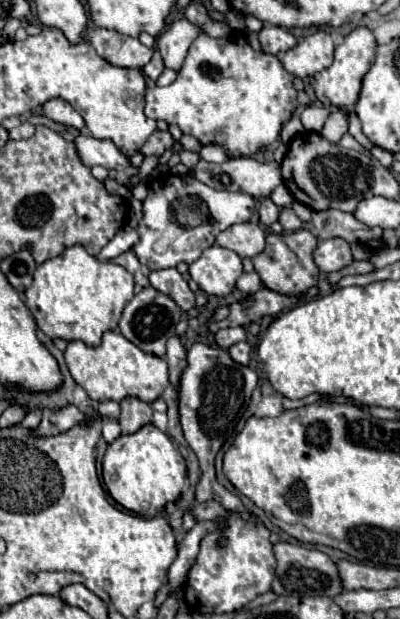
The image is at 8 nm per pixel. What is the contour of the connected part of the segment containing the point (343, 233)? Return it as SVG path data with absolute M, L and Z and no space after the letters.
M327 209L323 213L313 213L311 223L315 225L319 239L341 237L347 243L367 243L369 239L379 239L383 229L369 229L359 223L351 213L343 213L339 209Z

